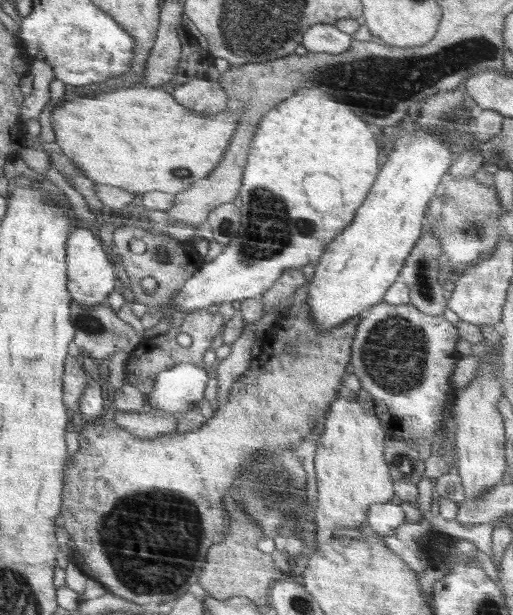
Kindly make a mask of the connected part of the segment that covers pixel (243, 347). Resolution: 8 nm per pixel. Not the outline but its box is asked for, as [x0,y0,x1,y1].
[211,325,255,410]

